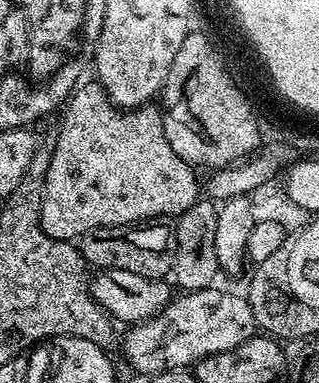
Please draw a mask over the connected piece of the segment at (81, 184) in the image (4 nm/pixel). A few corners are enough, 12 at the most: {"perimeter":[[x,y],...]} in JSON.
{"perimeter":[[95,81],[58,120],[41,229],[178,217],[196,168],[163,112]]}

